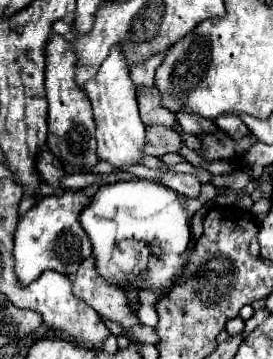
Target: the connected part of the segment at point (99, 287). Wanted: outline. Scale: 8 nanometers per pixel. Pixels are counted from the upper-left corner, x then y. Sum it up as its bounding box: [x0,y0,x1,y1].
[74,257,140,337]

